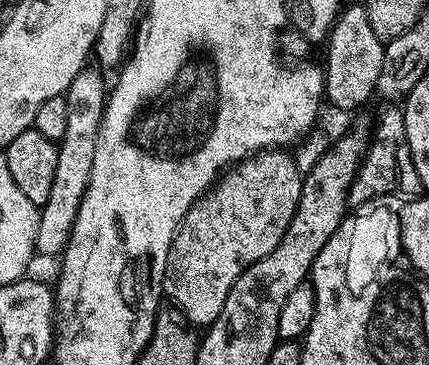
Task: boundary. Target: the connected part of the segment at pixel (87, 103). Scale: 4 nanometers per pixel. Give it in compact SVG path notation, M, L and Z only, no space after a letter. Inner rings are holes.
M83 68L83 78L74 78L73 84L65 95L68 104L66 132L61 139L57 160L57 172L54 173L53 187L49 199L40 209L36 253L27 265L26 275L35 282L52 283L61 269L58 256L66 249L70 239L71 228L76 222L77 212L87 191L91 178L92 166L95 163L96 140L103 111L106 109L107 94L99 90L104 79L95 78L95 74L87 74Z

